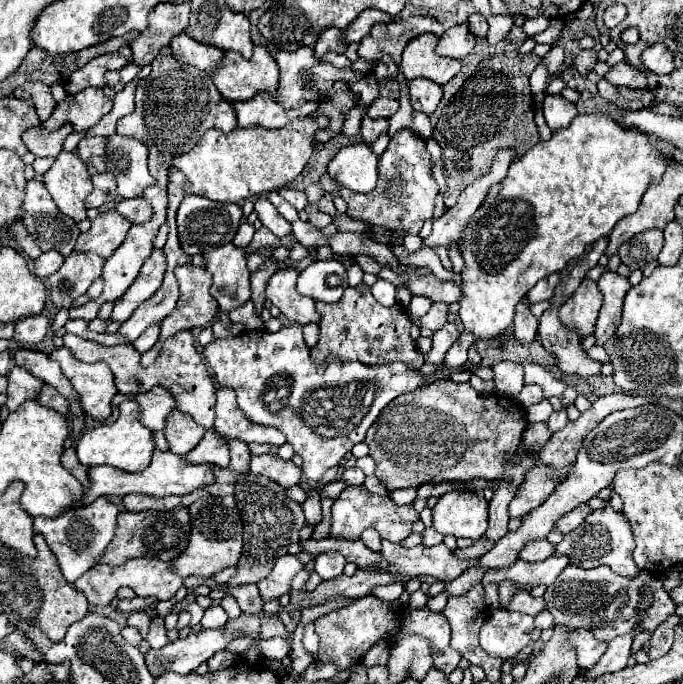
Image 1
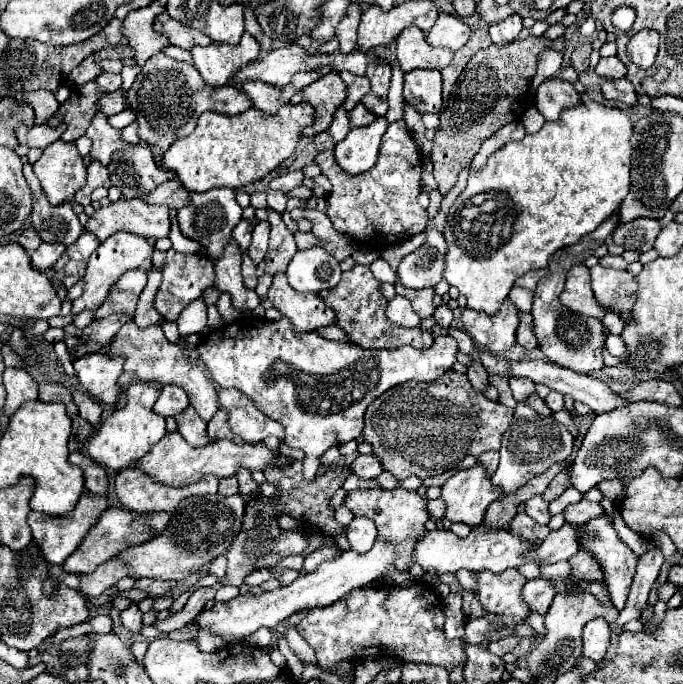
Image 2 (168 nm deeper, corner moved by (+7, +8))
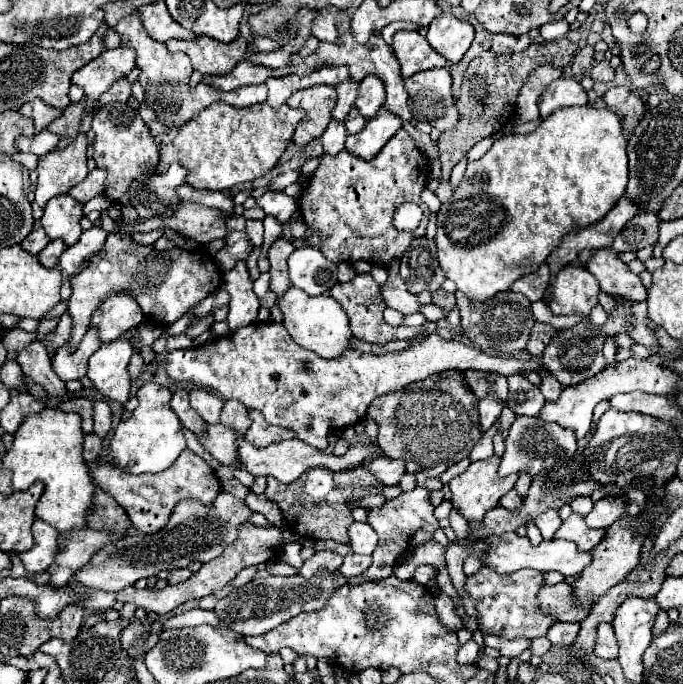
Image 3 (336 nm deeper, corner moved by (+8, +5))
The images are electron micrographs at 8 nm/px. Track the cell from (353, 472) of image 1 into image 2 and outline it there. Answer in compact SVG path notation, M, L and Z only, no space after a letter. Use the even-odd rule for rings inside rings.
M357 456L353 462L351 462L351 472L363 480L371 480L375 476L379 476L381 472L381 464L379 460L375 460L375 456Z

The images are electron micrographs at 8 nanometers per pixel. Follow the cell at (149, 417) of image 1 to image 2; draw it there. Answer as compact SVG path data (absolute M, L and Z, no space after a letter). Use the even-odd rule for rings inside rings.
M163 386L157 402L153 404L153 412L159 416L177 416L183 408L189 406L187 394L179 386Z

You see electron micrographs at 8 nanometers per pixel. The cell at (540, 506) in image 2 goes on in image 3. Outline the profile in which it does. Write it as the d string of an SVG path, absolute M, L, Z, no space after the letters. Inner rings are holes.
M546 511L546 513L538 515L538 519L534 519L534 523L536 523L538 529L542 531L542 537L544 537L546 541L550 541L550 539L554 539L554 533L560 529L562 519L560 519L558 511Z

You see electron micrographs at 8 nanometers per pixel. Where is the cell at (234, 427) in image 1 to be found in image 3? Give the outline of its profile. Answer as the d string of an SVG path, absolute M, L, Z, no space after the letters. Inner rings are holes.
M250 411L250 419L252 419L252 425L246 433L246 439L250 443L254 443L254 447L268 447L270 443L296 437L296 433L290 431L290 429L270 425L260 411Z

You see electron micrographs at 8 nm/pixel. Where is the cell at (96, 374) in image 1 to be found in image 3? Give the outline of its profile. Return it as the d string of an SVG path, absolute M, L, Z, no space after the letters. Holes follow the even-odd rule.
M116 339L110 347L100 347L88 361L88 377L94 381L94 387L110 397L112 401L126 403L130 397L130 375L128 363L134 349L128 339Z

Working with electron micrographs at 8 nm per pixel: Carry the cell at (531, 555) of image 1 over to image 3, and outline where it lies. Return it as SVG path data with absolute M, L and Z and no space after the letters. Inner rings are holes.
M510 489L510 491L500 499L500 503L502 503L506 509L514 509L514 507L522 505L522 497L520 497L520 493L518 493L516 489Z

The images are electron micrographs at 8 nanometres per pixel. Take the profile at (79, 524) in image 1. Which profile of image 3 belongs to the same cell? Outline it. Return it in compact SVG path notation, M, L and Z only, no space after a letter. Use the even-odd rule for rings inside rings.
M40 519L34 521L32 525L32 533L34 533L34 547L26 553L20 553L20 561L24 563L24 569L28 575L38 575L42 571L46 571L50 567L50 563L54 561L54 555L58 553L58 531L54 527L50 527L48 523L42 523Z

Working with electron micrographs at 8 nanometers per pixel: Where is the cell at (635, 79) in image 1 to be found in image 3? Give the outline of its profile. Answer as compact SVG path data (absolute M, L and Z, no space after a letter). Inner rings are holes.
M600 61L600 63L596 63L592 67L590 77L594 81L600 81L600 83L610 83L614 79L614 69L612 69L612 65L608 61Z

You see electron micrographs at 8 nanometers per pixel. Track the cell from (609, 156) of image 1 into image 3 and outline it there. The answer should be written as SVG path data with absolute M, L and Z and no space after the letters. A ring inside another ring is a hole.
M566 107L566 109L558 109L550 115L550 119L542 119L540 125L526 135L504 135L500 139L494 141L494 145L488 149L488 153L478 159L478 161L470 161L466 175L462 179L462 183L454 189L454 195L448 203L442 203L438 215L436 215L436 249L438 249L438 263L446 275L446 279L454 281L458 285L458 289L474 301L484 301L486 297L492 297L500 291L510 289L510 285L528 275L534 273L544 261L546 257L552 253L552 249L558 247L558 243L562 241L564 235L568 235L574 225L578 227L586 227L592 225L596 221L600 221L612 207L614 203L624 195L626 191L626 183L628 183L628 157L626 157L626 139L620 127L620 119L616 113L612 113L610 109L602 107Z

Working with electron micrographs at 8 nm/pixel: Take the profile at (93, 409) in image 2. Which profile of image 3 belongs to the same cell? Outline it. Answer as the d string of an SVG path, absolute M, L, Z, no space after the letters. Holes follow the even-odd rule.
M94 401L94 433L98 437L106 437L112 429L112 413L104 401Z

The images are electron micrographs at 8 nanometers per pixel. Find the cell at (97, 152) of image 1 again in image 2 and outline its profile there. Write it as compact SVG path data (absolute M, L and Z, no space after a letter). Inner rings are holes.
M97 112L93 116L91 124L85 130L85 136L91 138L91 142L93 142L91 152L89 152L91 160L99 160L105 166L111 162L111 154L115 150L123 150L123 148L131 146L131 144L121 140L121 130L109 126L107 118L101 112Z

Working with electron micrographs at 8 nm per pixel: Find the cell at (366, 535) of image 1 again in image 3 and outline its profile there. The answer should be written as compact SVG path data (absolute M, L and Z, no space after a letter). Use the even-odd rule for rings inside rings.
M352 523L350 525L350 547L354 553L372 555L376 541L378 541L378 535L368 523Z

